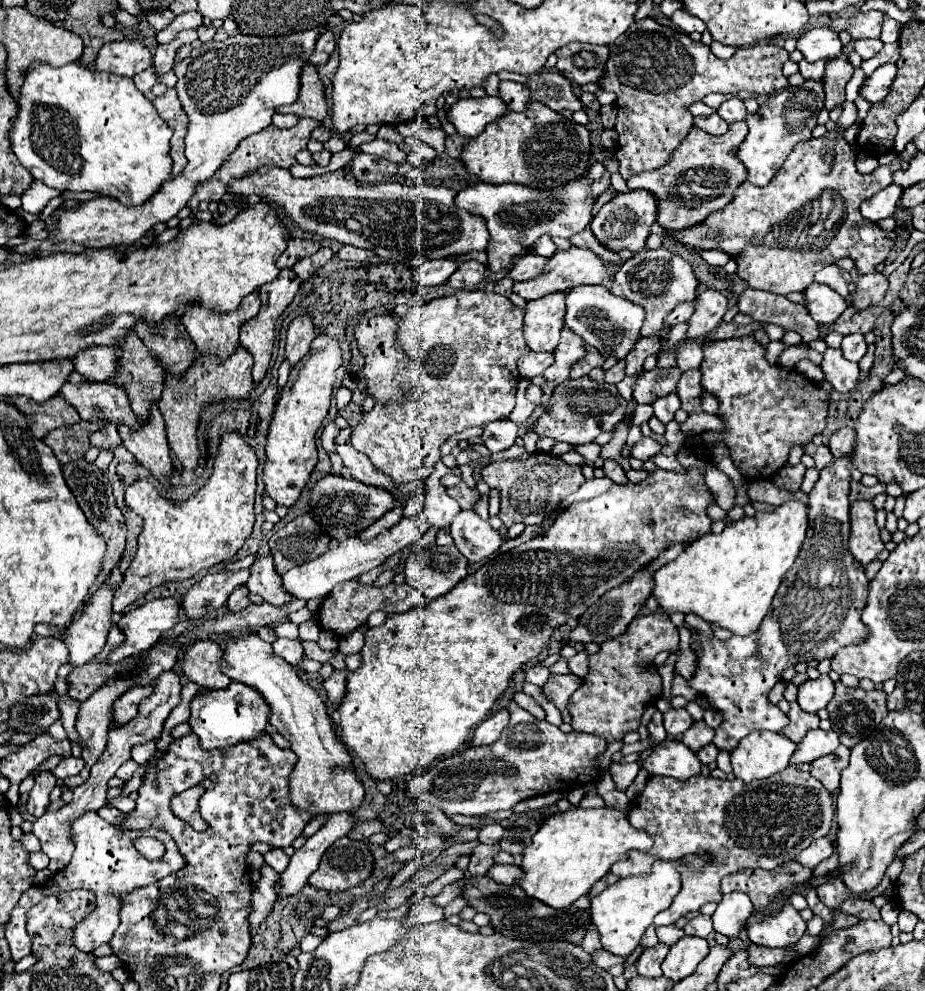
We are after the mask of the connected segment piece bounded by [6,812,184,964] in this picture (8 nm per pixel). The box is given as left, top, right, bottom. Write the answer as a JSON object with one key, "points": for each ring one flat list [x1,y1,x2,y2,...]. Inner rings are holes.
{"points":[[86,812,72,824,74,830,74,840,76,840,76,850,72,854,70,864,64,868,64,872,56,872,50,876,50,880,42,886,32,886,24,896,18,900,16,908,12,910,12,916,6,924,6,942,12,952,12,962,16,964,24,956,32,952,32,942,26,930,26,908,38,904,42,898,48,894,58,894,62,890,72,890,72,888,84,888,90,890,96,896,96,908,82,920,78,926,74,926,74,936,72,942,76,948,82,952,92,952,100,944,108,942,112,938,112,932,116,932,116,926,120,924,120,896,126,892,132,892,136,888,142,888,146,884,152,884,160,880,160,876,174,874,176,870,184,868,184,858,178,852,172,836,164,832,164,828,144,828,144,830,128,830,128,832,118,832,110,822,100,818,96,812],[138,836,154,836,166,844,166,854,160,860,146,860,134,846,132,840]]}

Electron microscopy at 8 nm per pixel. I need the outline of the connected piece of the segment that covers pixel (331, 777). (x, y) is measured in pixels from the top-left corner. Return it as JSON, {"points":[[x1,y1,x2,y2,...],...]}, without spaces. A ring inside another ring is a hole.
{"points":[[244,634,236,642,218,640,218,644,224,650,222,672,262,694,270,706,270,726,290,742,290,748,298,756,288,782,292,806,308,812,312,818,332,816,338,812,356,812,364,800,364,788,354,774,350,764,352,758,334,734,326,706,316,690,302,682,296,670,288,662,280,660,280,656,272,652,272,644,260,640,258,634]]}

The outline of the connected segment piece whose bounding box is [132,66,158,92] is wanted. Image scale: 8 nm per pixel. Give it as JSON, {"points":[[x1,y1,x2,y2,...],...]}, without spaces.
{"points":[[150,66,148,70,144,70,144,72,140,72,136,78,132,78,134,80,134,84,136,84,136,88,140,90,140,92,148,92,154,84,156,84,156,70,154,70,154,66]]}

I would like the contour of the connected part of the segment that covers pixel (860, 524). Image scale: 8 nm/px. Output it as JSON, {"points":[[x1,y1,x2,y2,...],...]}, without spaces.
{"points":[[858,500,850,506,850,552,852,556,866,566,876,558,876,554,884,548,880,540,880,530,874,518,874,506,868,500]]}

